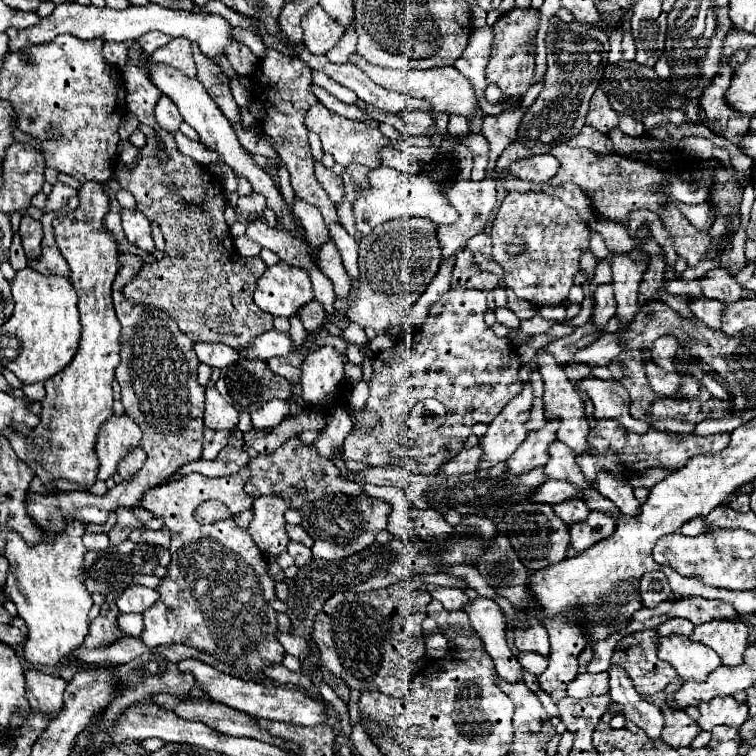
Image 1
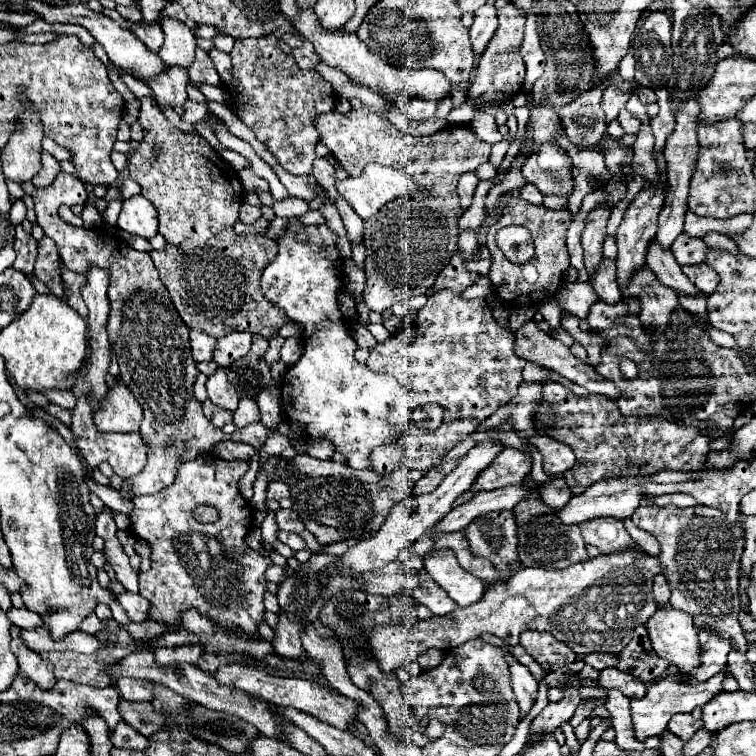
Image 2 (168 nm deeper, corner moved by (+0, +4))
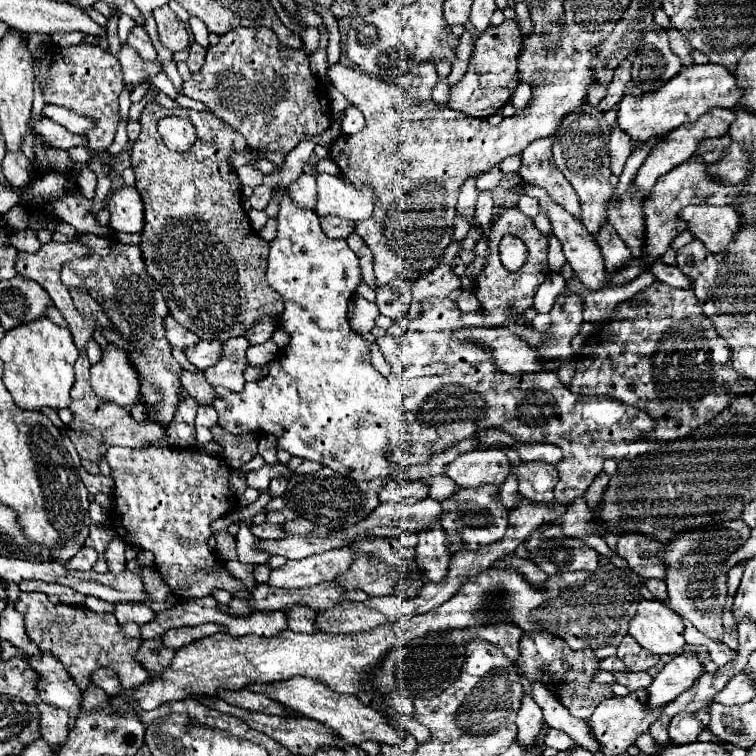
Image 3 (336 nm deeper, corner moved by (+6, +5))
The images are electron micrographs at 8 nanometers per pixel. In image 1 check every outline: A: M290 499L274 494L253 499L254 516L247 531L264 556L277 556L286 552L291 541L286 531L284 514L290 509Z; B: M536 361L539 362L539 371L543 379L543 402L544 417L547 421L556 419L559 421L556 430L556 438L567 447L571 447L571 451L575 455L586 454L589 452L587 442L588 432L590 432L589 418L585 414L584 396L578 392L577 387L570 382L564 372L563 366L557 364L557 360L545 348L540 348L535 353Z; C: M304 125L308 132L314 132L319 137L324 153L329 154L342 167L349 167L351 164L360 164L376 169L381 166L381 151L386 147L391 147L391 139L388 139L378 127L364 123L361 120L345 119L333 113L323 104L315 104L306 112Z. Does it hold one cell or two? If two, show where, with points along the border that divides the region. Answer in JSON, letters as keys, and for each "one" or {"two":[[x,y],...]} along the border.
{"A":"one","B":"one","C":"one"}

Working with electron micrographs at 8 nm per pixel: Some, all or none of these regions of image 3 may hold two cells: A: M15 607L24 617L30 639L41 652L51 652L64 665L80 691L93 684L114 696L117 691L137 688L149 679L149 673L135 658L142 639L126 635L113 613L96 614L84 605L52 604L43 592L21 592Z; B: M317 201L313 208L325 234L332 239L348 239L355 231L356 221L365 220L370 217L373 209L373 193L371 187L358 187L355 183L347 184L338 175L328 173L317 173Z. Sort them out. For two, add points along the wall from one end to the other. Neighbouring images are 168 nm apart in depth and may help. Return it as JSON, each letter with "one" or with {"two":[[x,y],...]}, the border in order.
{"A":{"two":[[92,683],[89,674],[98,667],[107,666],[115,673],[123,688]]},"B":{"two":[[320,218],[322,216],[336,216],[355,221]]}}

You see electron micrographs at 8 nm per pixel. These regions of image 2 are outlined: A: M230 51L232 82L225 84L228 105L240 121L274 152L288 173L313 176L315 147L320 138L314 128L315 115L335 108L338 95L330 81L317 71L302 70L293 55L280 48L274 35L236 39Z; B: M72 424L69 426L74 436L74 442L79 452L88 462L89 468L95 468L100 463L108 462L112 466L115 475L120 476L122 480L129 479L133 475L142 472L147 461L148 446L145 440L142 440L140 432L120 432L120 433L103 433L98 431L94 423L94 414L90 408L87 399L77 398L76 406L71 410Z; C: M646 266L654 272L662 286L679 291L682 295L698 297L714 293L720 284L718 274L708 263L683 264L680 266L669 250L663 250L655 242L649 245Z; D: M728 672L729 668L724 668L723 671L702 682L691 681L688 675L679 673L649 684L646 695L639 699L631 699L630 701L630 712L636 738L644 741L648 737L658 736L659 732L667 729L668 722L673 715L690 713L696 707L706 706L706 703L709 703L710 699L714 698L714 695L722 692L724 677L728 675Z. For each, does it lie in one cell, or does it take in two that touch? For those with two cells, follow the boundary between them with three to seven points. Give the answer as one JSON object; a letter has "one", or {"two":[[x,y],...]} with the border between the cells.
{"A":"one","B":"one","C":{"two":[[681,266],[683,274],[702,293]]},"D":"one"}

